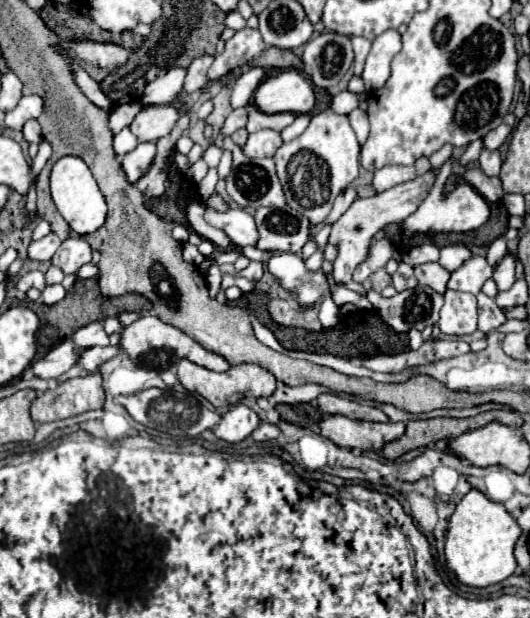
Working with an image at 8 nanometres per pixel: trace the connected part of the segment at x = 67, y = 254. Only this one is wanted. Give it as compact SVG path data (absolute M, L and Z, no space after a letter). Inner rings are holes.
M80 237L66 239L52 257L52 265L60 267L64 275L72 275L84 263L90 263L90 245Z

